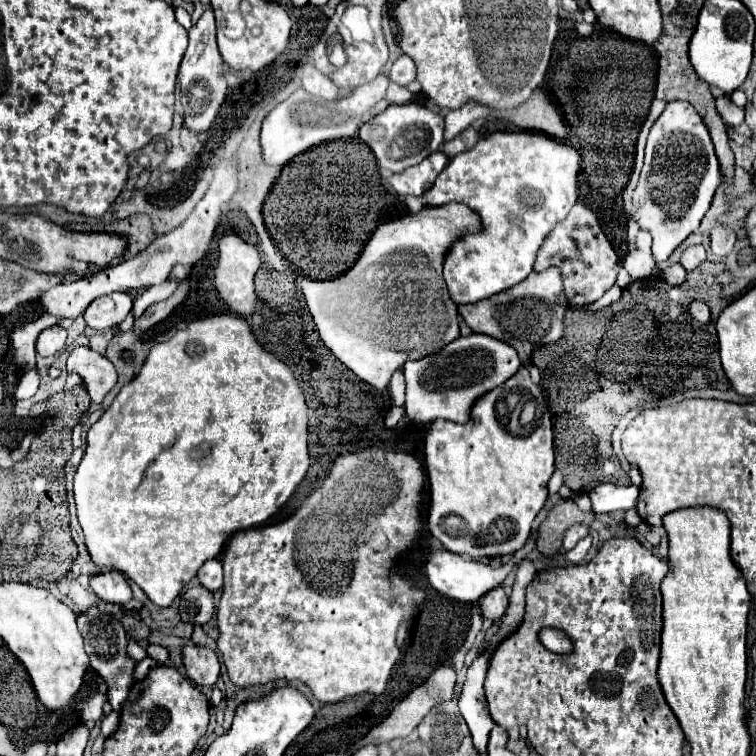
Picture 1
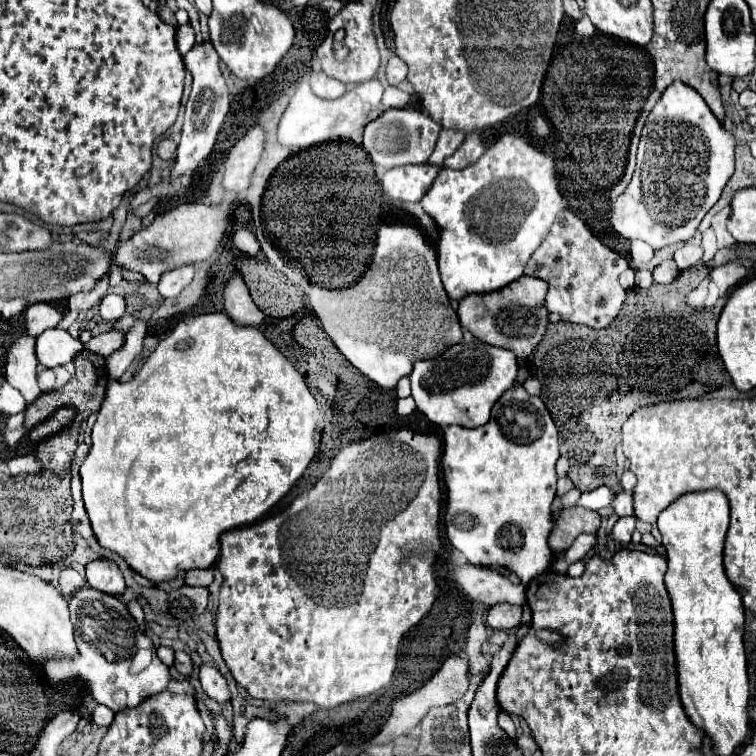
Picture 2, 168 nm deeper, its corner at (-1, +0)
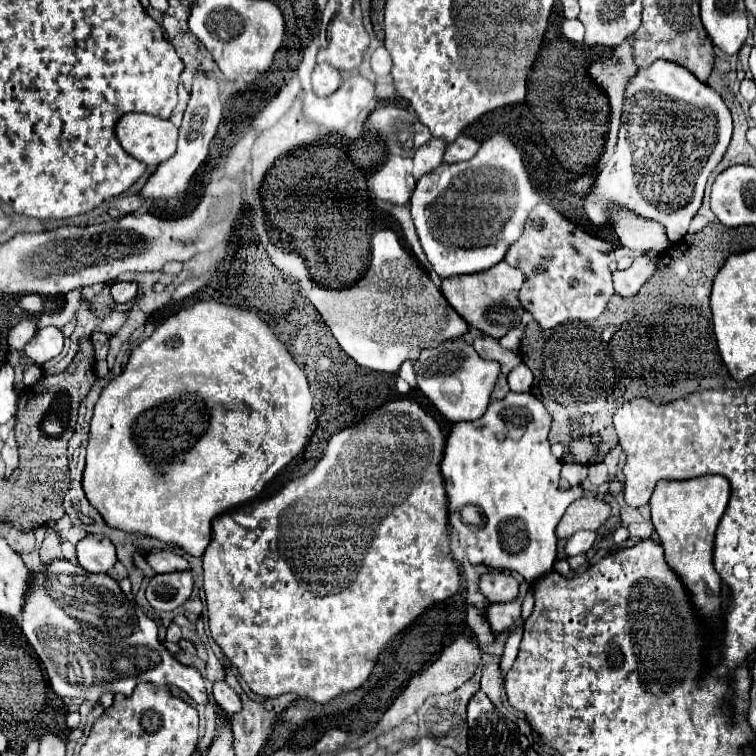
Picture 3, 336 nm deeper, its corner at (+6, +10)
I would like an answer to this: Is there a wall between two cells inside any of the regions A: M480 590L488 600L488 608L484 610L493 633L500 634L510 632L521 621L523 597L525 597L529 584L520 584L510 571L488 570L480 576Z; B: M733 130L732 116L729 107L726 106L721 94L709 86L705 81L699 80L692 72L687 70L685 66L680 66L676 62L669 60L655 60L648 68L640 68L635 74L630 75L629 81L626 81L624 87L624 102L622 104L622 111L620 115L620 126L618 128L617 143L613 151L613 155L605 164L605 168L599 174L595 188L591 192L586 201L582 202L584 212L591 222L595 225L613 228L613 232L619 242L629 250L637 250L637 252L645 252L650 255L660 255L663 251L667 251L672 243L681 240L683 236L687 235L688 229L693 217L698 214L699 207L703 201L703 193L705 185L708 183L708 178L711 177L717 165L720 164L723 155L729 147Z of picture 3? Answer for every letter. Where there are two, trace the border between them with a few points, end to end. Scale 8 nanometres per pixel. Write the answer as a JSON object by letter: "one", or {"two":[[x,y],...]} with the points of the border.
{"A":{"two":[[521,584],[519,595],[511,602],[488,603]]},"B":{"two":[[610,225],[609,208],[619,204],[657,220],[665,228],[671,243]]}}

